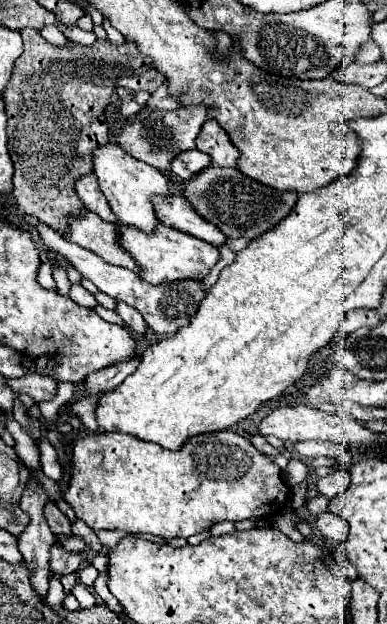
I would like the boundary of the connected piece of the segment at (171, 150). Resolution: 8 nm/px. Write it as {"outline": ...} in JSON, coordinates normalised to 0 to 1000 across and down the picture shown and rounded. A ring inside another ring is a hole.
{"outline":[[[486,170],[486,173],[460,173],[444,179],[424,179],[424,176],[403,176],[403,179],[362,179],[351,183],[315,208],[305,218],[310,234],[346,253],[367,256],[367,260],[388,260],[393,266],[413,269],[419,276],[429,276],[439,269],[439,256],[475,244],[501,237],[501,224],[517,215],[522,199],[532,196],[532,176],[517,170]]]}

